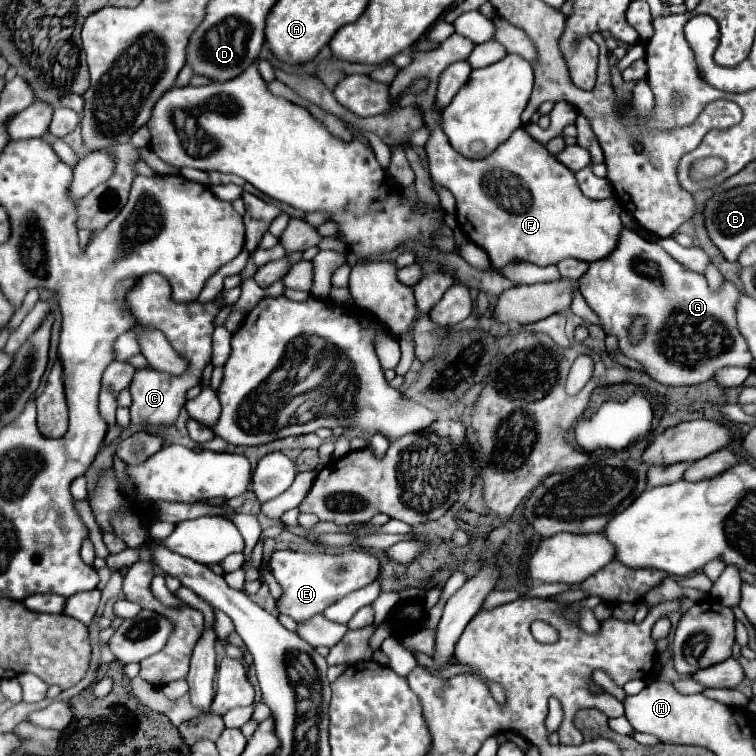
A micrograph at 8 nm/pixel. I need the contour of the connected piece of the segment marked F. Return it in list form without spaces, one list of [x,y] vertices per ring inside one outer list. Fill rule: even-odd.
[[[451,34],[445,42],[441,42],[441,46],[437,50],[431,50],[431,52],[413,50],[411,64],[407,68],[399,70],[395,80],[389,84],[389,92],[391,92],[391,100],[395,102],[395,108],[415,106],[421,114],[423,126],[431,130],[431,136],[425,144],[425,156],[427,156],[429,172],[437,184],[445,186],[455,196],[459,230],[471,242],[479,244],[487,252],[495,270],[505,268],[511,260],[531,262],[537,266],[557,264],[565,258],[577,258],[577,260],[585,260],[585,262],[601,260],[603,256],[607,256],[611,252],[611,248],[615,248],[615,240],[619,238],[619,228],[623,228],[623,224],[619,220],[621,208],[615,204],[613,196],[605,198],[605,200],[589,200],[587,196],[583,196],[583,192],[577,186],[575,174],[567,166],[563,166],[555,156],[551,156],[547,152],[547,148],[543,144],[539,144],[537,140],[533,140],[523,128],[517,128],[507,142],[497,146],[497,150],[491,156],[481,158],[481,160],[469,160],[451,148],[441,124],[437,122],[437,120],[441,120],[441,110],[435,104],[437,82],[439,82],[441,72],[449,64],[459,62],[459,60],[467,60],[471,50],[473,50],[471,40],[467,40],[465,36],[459,36],[459,34]],[[421,76],[427,76],[433,88],[427,88],[427,92],[419,94],[419,96],[405,94],[405,98],[397,98],[413,80],[417,80]]]

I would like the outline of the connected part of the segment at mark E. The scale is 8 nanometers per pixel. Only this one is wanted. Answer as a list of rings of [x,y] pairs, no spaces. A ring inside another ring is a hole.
[[[291,550],[273,552],[269,560],[271,572],[275,580],[283,588],[283,598],[277,604],[281,614],[291,616],[297,624],[307,622],[309,618],[321,614],[327,606],[337,602],[339,598],[355,592],[363,586],[369,586],[379,574],[379,560],[367,550],[347,550],[343,554],[299,554]]]

